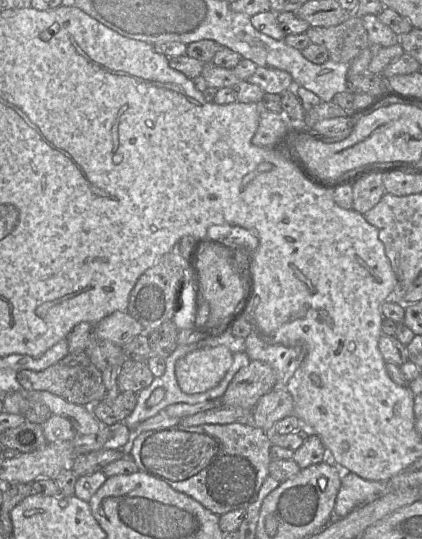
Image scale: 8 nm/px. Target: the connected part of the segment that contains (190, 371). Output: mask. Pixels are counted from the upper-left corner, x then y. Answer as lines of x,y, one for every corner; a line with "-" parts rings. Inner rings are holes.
226,346
198,348
176,362
178,385
186,394
206,392
220,383
232,363
233,353

